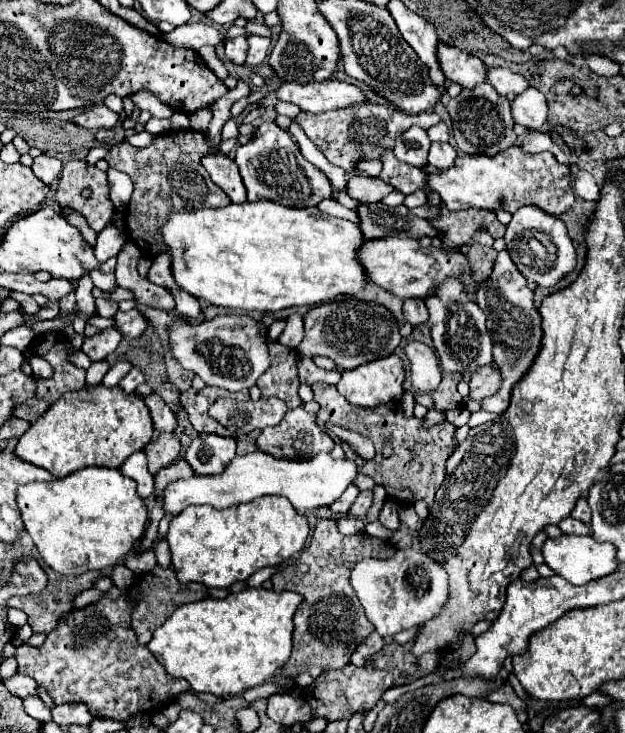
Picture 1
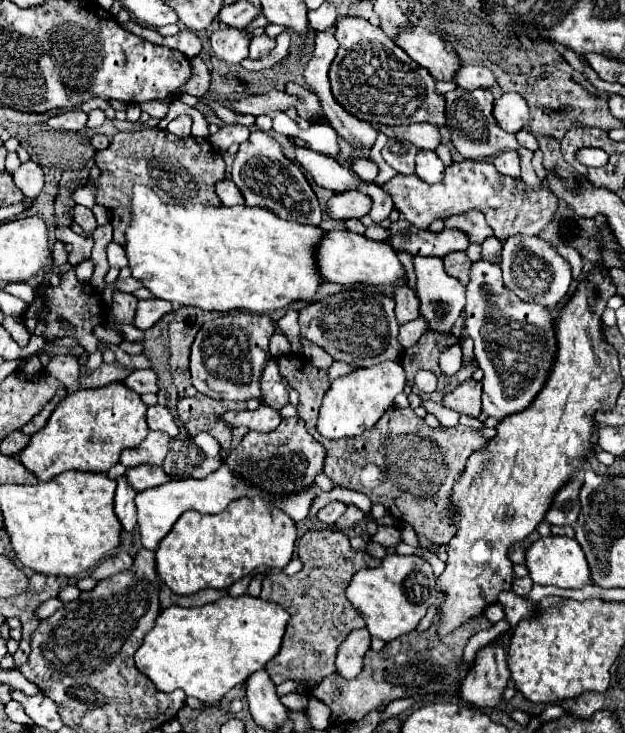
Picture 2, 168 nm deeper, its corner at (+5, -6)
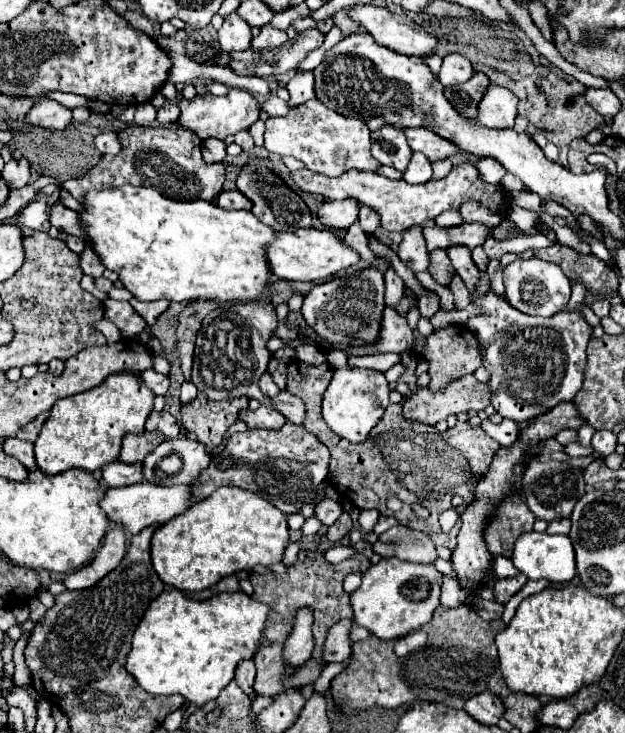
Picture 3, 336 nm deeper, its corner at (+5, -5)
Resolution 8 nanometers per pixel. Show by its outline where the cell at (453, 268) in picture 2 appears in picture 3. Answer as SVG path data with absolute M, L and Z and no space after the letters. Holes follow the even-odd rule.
M434 250L430 252L430 266L428 266L428 272L432 274L432 278L442 284L442 286L448 286L452 282L452 276L454 276L454 268L450 264L450 258L446 254L446 250Z

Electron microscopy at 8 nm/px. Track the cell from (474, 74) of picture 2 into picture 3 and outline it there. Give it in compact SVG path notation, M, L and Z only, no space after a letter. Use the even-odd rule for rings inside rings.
M448 54L442 60L442 68L440 68L438 80L444 86L454 86L454 84L470 80L472 74L474 74L474 68L472 68L472 64L464 56Z

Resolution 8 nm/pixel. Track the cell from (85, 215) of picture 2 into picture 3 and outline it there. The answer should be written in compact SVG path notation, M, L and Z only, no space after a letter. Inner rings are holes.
M56 202L50 208L50 226L56 226L58 230L70 236L84 236L84 230L80 230L80 222L76 218L76 212L66 208L62 202Z

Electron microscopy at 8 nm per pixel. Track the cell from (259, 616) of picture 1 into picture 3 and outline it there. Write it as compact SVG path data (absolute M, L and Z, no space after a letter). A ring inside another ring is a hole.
M172 588L170 592L158 594L144 612L142 620L138 622L134 636L132 636L132 648L126 658L126 670L136 678L136 682L150 694L180 694L188 702L202 706L210 700L216 700L220 690L228 686L228 682L234 678L234 670L240 660L248 660L254 656L264 622L268 618L268 606L262 602L252 600L244 592L224 592L216 594L212 600L192 600L186 598L180 590Z

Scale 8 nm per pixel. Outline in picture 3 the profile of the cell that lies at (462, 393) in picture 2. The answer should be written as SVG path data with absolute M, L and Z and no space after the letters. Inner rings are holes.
M472 374L460 378L458 382L452 382L448 384L444 390L438 390L438 392L432 392L428 388L422 388L418 386L410 398L404 402L402 406L402 414L404 414L404 420L414 420L414 422L422 422L422 424L430 424L434 426L436 422L440 420L446 420L448 416L452 414L458 414L458 412L482 412L486 406L490 404L490 390L488 390L488 384L482 384L478 382Z

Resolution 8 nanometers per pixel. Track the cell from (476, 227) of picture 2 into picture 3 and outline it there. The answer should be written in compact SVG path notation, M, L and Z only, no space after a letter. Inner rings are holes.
M470 200L464 206L460 206L460 214L462 214L464 222L480 222L488 228L496 228L504 220L504 218L500 218L500 214L488 210L488 206L484 206L476 200Z

